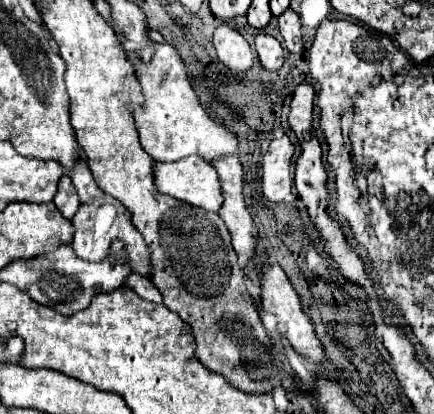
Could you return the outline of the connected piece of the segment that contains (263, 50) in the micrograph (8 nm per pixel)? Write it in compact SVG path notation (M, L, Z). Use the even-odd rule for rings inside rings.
M259 34L255 38L255 50L257 50L259 60L261 60L265 70L279 70L283 66L285 52L283 52L279 40L275 40L273 36Z

